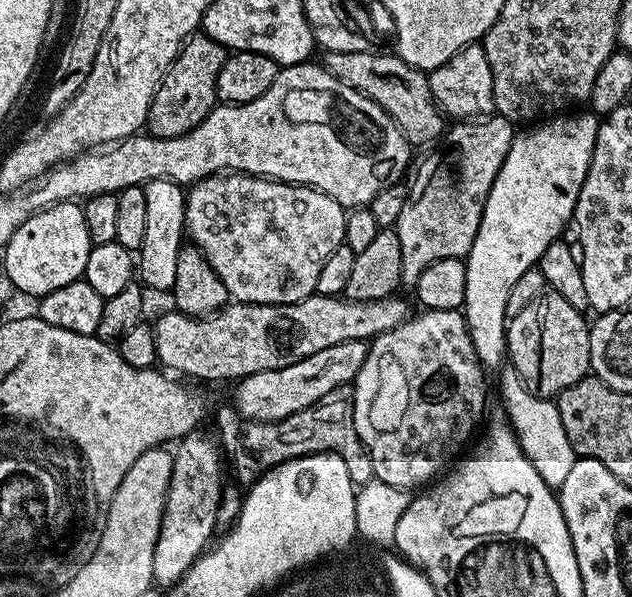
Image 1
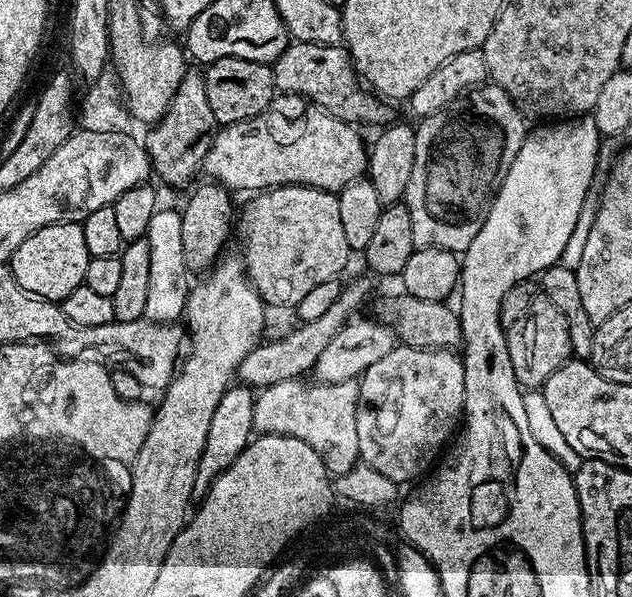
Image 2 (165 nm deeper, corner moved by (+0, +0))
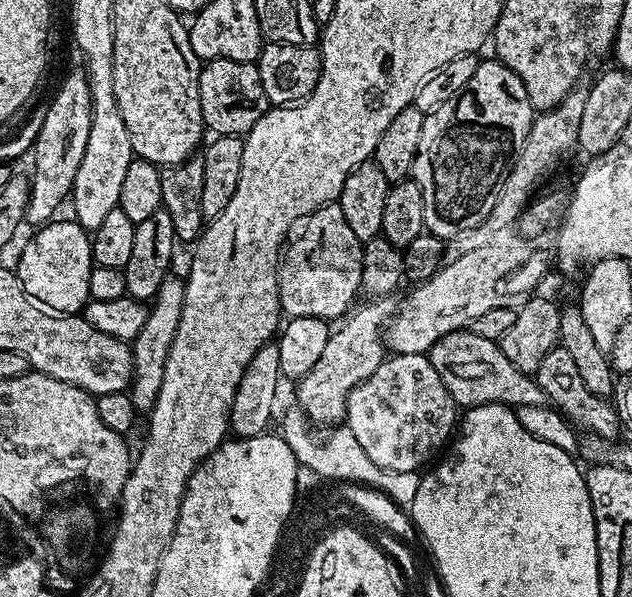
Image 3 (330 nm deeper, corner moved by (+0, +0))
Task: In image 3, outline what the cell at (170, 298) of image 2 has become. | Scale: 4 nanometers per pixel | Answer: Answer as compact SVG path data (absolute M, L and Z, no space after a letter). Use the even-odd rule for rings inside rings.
M169 274L158 286L158 294L148 308L146 322L142 322L142 330L132 341L132 383L130 395L137 413L151 413L154 402L158 402L158 390L162 390L162 378L166 378L166 358L170 358L170 346L174 342L174 334L178 330L178 322L182 318L184 305L184 280Z

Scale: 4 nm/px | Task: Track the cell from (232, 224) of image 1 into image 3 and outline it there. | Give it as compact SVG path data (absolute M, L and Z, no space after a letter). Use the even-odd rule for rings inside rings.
M338 202L313 212L302 227L296 237L287 241L280 257L280 311L288 318L301 316L332 322L335 316L343 317L353 307L352 299L361 295L364 246L354 238L354 230L350 230Z

